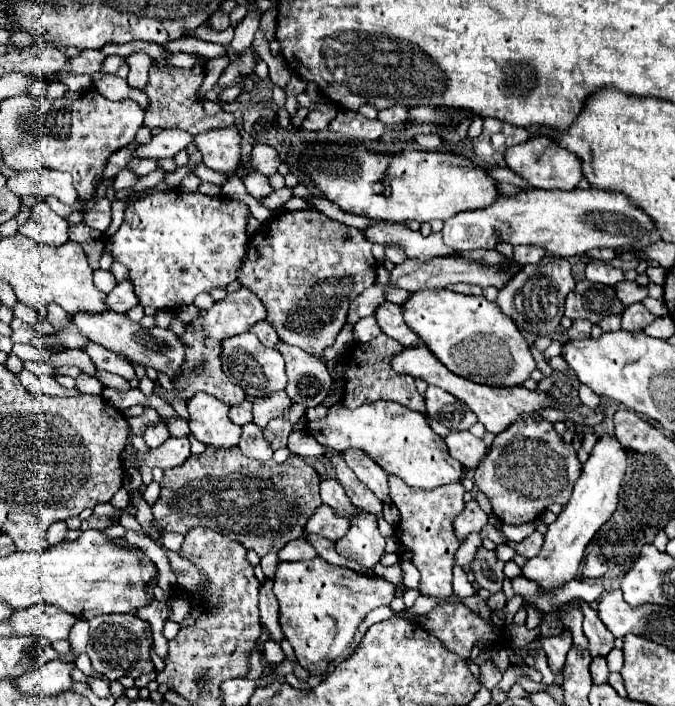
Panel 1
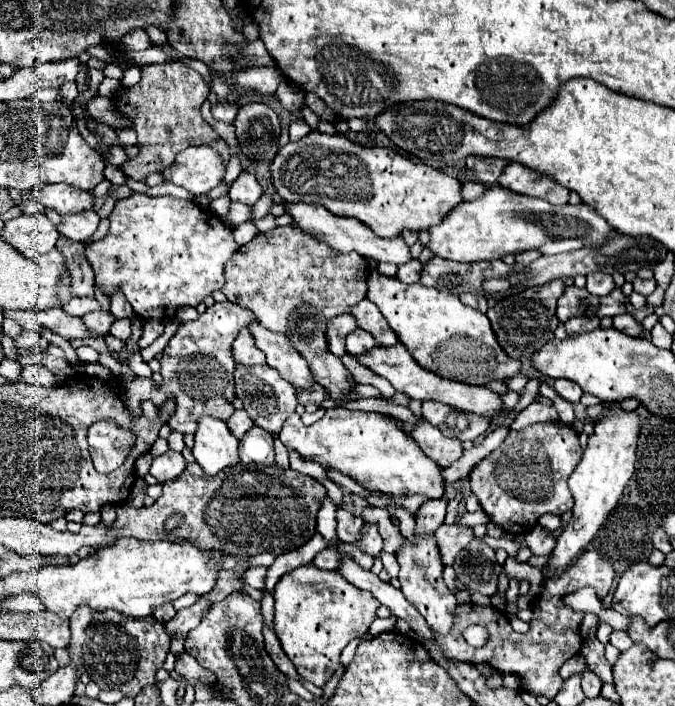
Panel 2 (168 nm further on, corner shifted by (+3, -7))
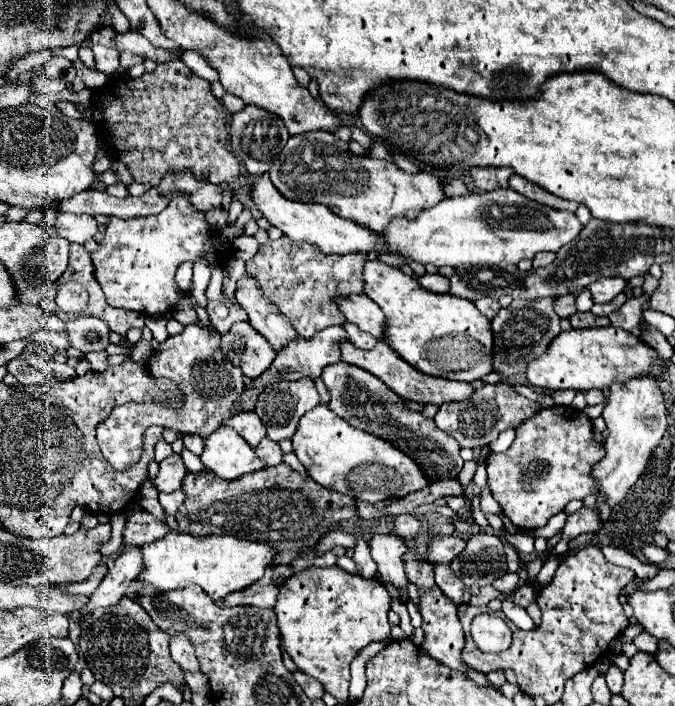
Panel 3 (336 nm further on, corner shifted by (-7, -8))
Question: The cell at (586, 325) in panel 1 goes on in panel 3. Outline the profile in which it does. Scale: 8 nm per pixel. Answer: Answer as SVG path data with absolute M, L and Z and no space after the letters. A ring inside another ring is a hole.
M576 312L572 314L572 318L568 318L572 328L590 328L590 326L608 326L610 320L608 318L600 318L594 316L592 312Z

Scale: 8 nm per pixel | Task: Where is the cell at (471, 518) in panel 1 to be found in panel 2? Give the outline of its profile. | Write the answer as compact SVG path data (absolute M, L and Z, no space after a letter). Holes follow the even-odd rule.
M454 523L454 525L440 525L436 531L436 539L438 539L438 547L440 547L440 555L444 565L452 565L454 557L474 539L474 531L472 527Z

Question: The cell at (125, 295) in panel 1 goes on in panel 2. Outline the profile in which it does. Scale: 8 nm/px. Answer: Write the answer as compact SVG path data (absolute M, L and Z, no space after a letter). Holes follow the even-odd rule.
M90 311L84 315L84 323L94 333L94 337L104 337L114 319L116 317L110 311Z

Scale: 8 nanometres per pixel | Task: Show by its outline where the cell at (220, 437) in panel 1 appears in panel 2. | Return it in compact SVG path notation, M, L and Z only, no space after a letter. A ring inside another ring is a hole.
M200 417L192 453L196 457L196 463L208 475L216 475L224 467L240 461L238 439L230 433L222 419L214 417Z

